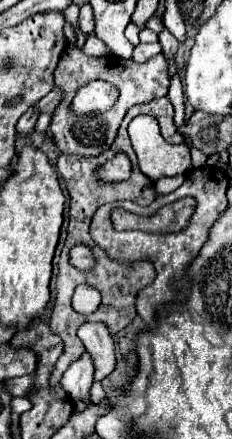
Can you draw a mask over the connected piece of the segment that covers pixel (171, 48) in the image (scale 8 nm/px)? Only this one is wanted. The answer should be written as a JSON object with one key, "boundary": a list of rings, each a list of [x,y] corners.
{"boundary":[[[164,30],[160,36],[160,46],[162,46],[162,52],[168,56],[168,60],[170,60],[170,76],[176,72],[176,64],[174,64],[174,52],[176,52],[176,48],[178,48],[178,40],[168,32],[168,30]]]}

